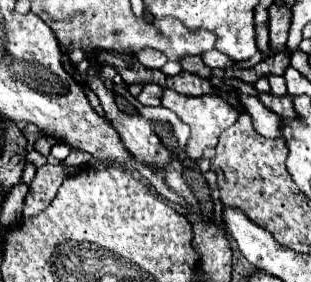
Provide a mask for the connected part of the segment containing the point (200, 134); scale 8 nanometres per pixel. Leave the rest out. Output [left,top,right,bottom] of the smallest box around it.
[162,90,240,160]

